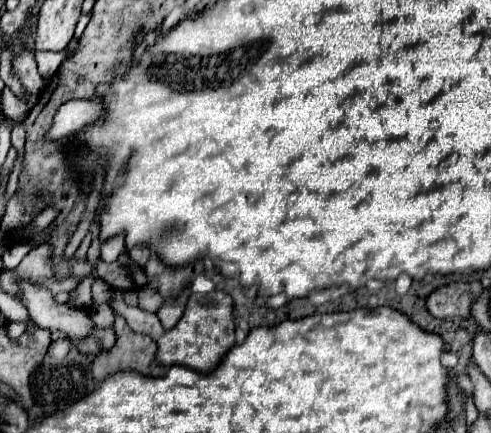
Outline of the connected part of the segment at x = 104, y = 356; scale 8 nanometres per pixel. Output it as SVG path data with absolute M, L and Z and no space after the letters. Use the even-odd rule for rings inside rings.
M116 323L116 343L108 351L100 351L92 363L94 381L100 383L106 375L134 369L140 373L162 375L162 365L156 363L156 341L150 335L134 333L130 327ZM152 367L152 371L148 369Z

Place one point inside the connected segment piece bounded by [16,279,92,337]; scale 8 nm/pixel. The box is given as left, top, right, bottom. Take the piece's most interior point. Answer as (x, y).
(43, 310)

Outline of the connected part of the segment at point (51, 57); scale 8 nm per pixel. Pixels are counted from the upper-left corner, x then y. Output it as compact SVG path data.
M66 51L62 53L34 53L34 59L36 59L36 65L38 65L38 73L46 79L46 77L52 77L58 67L62 65L66 57Z

